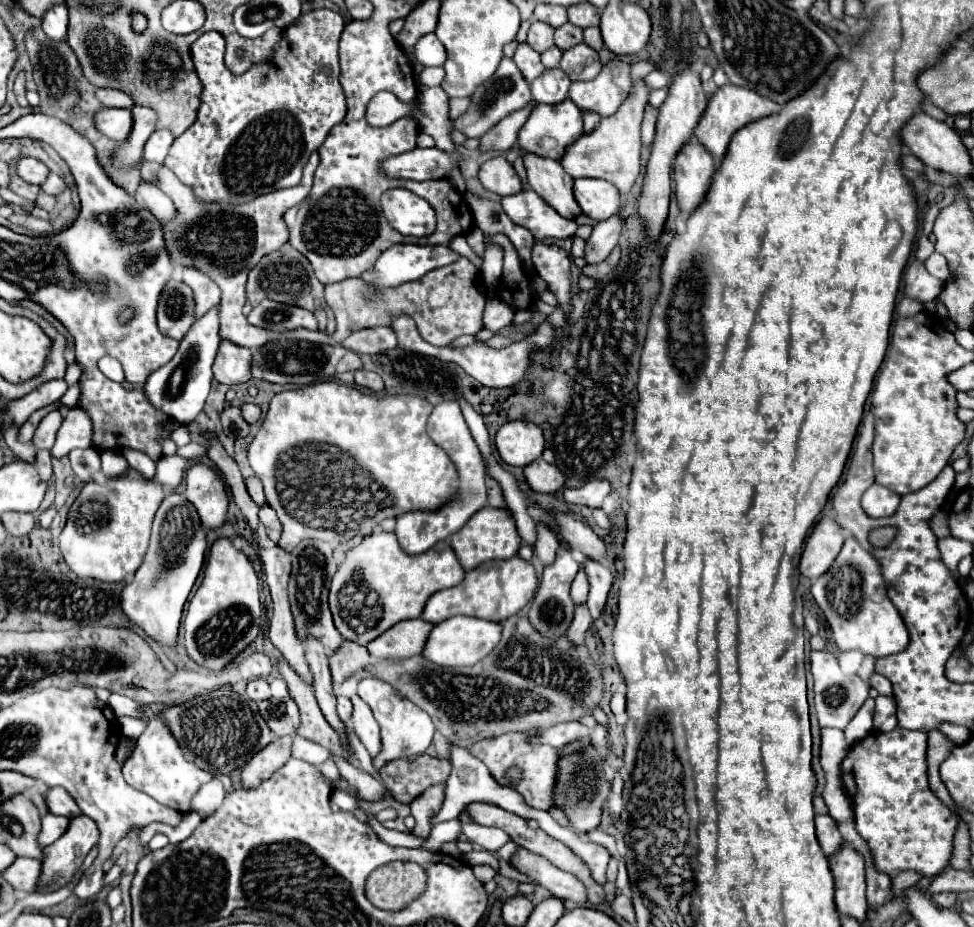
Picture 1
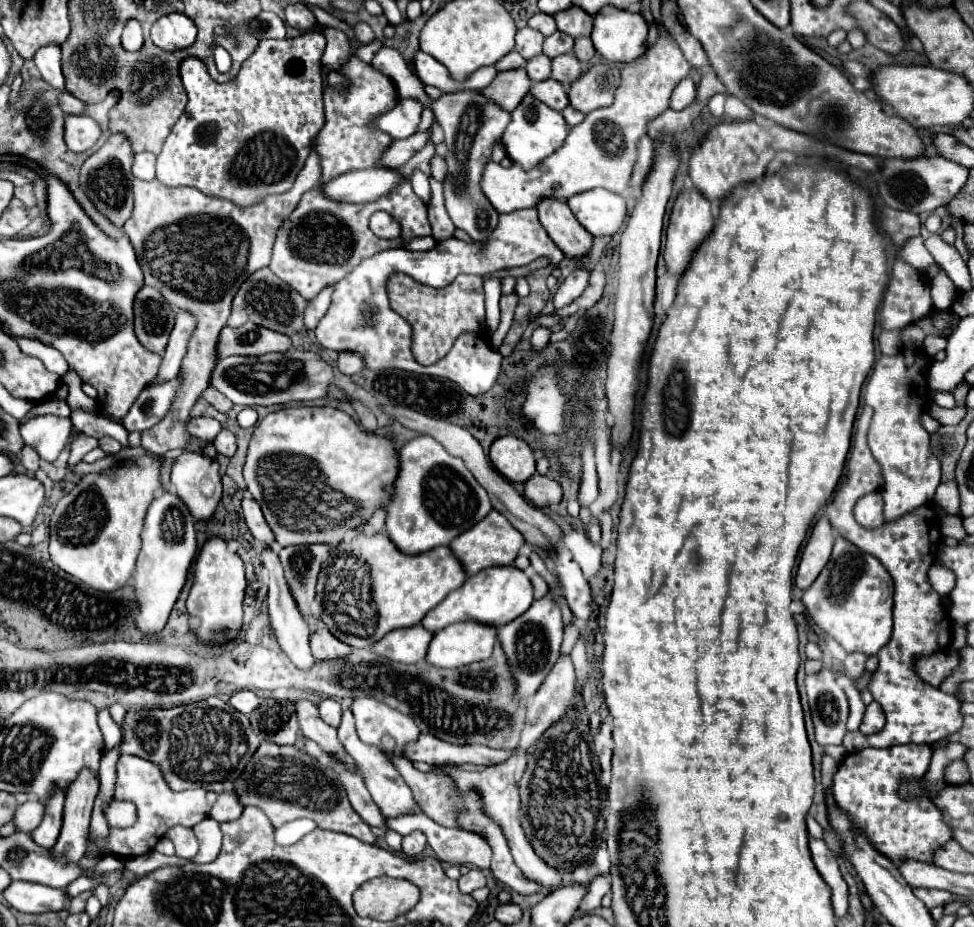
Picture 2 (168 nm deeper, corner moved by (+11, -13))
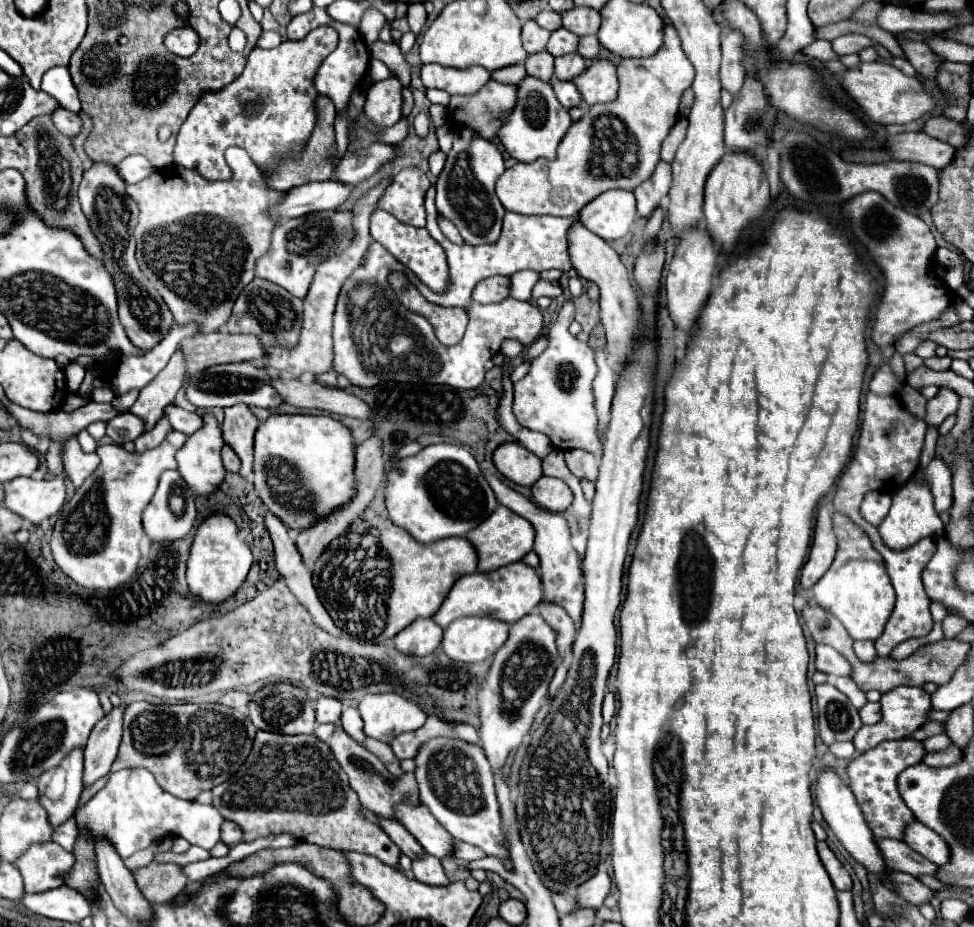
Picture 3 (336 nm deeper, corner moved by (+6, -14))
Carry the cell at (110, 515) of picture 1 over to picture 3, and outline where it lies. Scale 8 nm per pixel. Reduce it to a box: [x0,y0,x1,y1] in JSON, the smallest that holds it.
[50,431,186,591]

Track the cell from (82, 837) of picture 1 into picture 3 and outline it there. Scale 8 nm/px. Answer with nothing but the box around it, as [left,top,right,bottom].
[84,705,124,787]

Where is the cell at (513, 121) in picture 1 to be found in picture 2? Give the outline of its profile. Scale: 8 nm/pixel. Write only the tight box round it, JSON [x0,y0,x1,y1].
[431,154,447,182]

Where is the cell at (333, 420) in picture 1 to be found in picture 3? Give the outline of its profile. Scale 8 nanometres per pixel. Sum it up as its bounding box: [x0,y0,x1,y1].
[254,415,358,531]

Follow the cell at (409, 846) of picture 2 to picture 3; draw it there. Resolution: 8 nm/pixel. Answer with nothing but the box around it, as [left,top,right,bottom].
[412,853,448,885]

